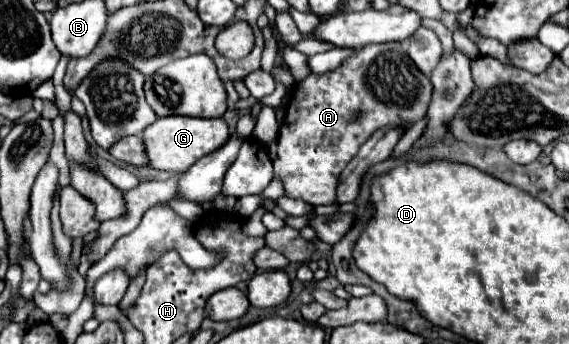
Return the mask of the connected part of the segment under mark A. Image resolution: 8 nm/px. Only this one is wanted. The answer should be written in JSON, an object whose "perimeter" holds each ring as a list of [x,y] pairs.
{"perimeter":[[[396,41],[368,45],[364,49],[358,49],[356,55],[352,55],[352,59],[346,59],[346,63],[342,63],[342,67],[334,71],[322,75],[308,75],[304,81],[296,83],[290,95],[290,103],[286,107],[284,125],[278,131],[278,157],[274,159],[274,173],[284,181],[286,197],[302,199],[312,207],[336,203],[340,173],[354,159],[360,145],[366,143],[366,139],[382,127],[412,127],[426,115],[430,101],[430,79],[406,55],[402,43]]]}

